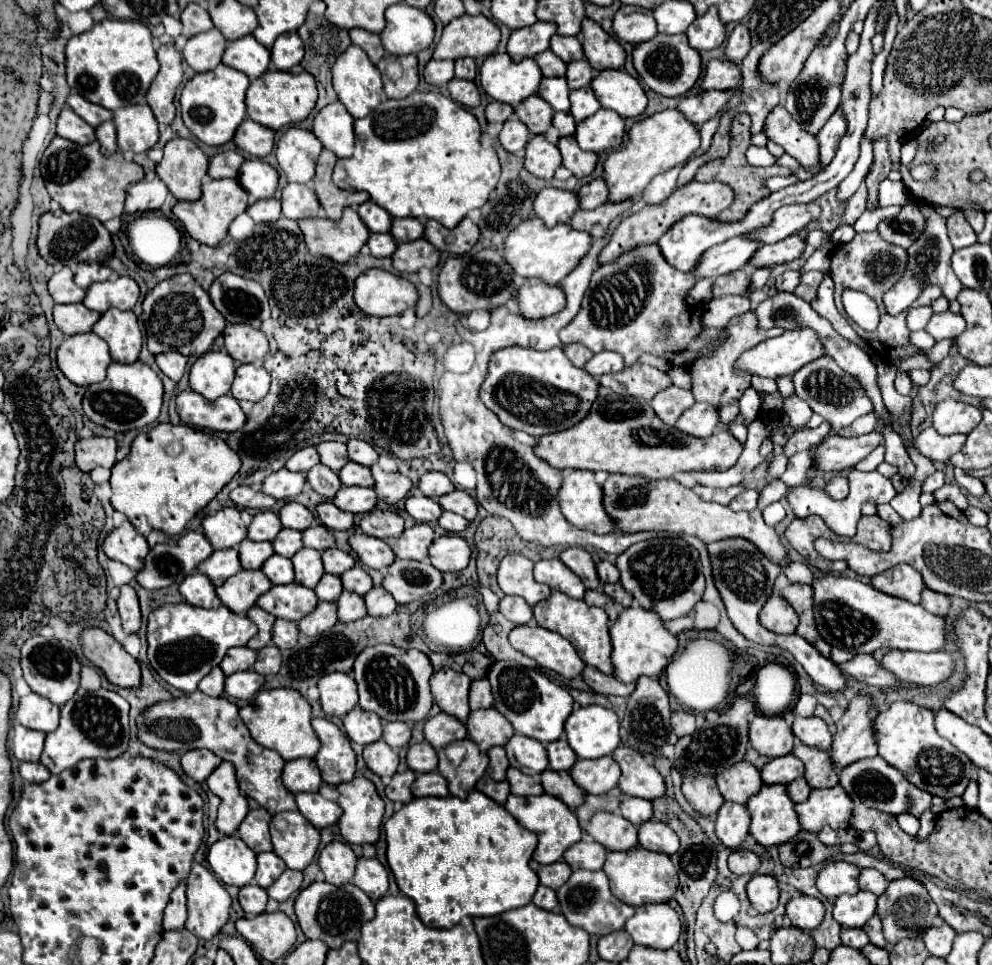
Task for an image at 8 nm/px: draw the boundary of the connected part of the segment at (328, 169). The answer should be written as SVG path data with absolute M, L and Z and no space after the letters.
M322 150L318 164L316 164L316 176L314 176L316 196L318 196L318 200L320 200L320 204L326 210L330 220L340 220L342 210L346 206L356 208L356 206L364 204L366 200L370 200L368 192L348 192L348 190L334 186L332 170L334 170L336 160L338 158L330 150Z

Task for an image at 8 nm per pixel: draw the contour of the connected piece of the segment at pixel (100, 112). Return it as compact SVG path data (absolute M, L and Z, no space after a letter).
M70 94L70 96L68 96L68 104L70 104L70 108L72 108L84 122L88 122L92 128L100 126L104 120L112 120L112 118L114 118L114 114L112 114L110 110L106 110L106 108L102 108L102 106L98 106L98 104L92 104L92 102L80 98L78 94Z

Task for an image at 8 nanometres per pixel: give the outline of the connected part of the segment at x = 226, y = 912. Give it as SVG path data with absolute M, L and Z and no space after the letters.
M200 864L192 866L186 882L188 896L188 920L186 930L196 938L212 940L230 916L230 894L214 878L210 870Z

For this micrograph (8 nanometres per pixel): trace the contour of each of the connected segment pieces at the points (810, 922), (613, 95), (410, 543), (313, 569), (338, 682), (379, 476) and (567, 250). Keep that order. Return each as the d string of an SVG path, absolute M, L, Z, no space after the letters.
M798 894L786 904L786 916L796 928L812 932L824 920L824 904L818 898Z
M604 70L590 86L602 108L614 110L622 118L636 118L646 110L648 98L644 88L624 70Z
M416 524L412 528L406 528L400 538L388 538L386 542L392 546L396 558L402 556L420 556L420 558L408 558L408 560L428 560L428 548L434 540L434 528L428 524Z
M302 548L292 558L294 572L296 572L296 584L304 584L306 588L316 588L320 578L324 576L324 566L320 560L320 552L312 548Z
M332 672L320 678L320 704L326 716L344 718L358 704L358 690L354 678L344 672Z
M374 464L372 474L374 474L374 482L376 482L374 490L378 498L388 504L396 504L412 492L410 478L400 472L384 472L378 464Z
M530 218L524 220L518 228L510 232L506 238L506 248L504 248L504 258L506 262L512 264L514 272L524 278L540 278L548 284L560 284L576 264L584 258L584 252L592 246L592 236L588 232L576 232L570 224L556 224L556 228L544 228L542 220Z

